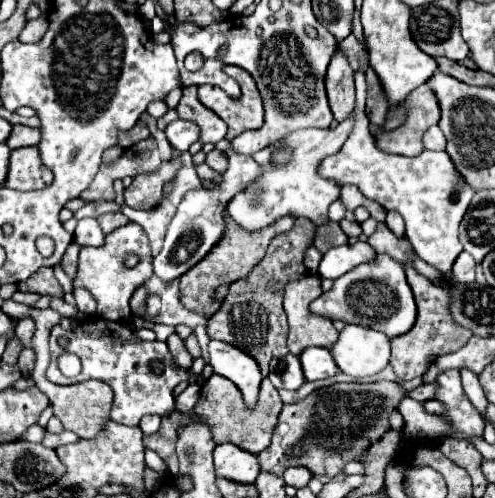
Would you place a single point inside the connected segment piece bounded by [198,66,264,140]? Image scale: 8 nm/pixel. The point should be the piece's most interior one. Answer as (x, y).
(246, 112)

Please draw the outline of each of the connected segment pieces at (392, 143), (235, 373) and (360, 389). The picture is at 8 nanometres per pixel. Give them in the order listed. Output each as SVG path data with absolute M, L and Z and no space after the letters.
M422 84L418 86L410 96L406 96L404 104L400 106L406 120L402 126L394 130L382 130L374 136L380 150L390 154L402 154L402 156L416 156L424 150L422 146L422 134L440 120L440 108L438 100L434 98L432 90Z
M218 340L210 342L210 364L216 374L228 378L242 392L242 400L248 408L254 408L258 402L262 374L254 358L234 348L232 344L224 344Z
M398 382L332 384L308 394L302 402L284 404L272 444L258 454L260 470L282 476L290 466L304 466L314 476L336 476L352 460L360 460L370 444L376 444L390 430L390 414L398 410L408 392Z

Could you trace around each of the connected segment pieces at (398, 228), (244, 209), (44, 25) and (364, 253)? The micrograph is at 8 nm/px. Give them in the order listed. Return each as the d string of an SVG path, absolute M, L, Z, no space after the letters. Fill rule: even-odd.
M388 212L386 224L390 226L390 230L394 230L394 236L398 236L398 238L404 236L404 220L402 220L402 216L398 216L398 212Z
M350 114L336 128L298 130L298 132L292 132L286 138L282 138L280 142L272 144L270 148L256 152L254 160L264 166L264 174L228 202L228 212L234 218L234 222L246 230L260 230L264 226L274 224L282 216L294 216L294 218L304 216L304 218L312 220L316 226L330 222L328 206L340 198L340 186L334 180L320 178L316 168L322 158L336 154L342 148L342 144L346 142L346 136L350 136L352 128L354 128L354 116ZM282 146L290 146L294 154L288 164L272 166L270 156L276 148L282 148Z
M40 16L38 20L30 20L26 24L26 28L22 30L22 34L20 34L18 40L24 42L24 44L34 44L36 40L40 40L46 34L46 30L48 30L48 18Z
M358 240L356 244L342 244L342 246L328 250L320 260L318 272L322 278L336 280L342 274L350 272L352 268L366 264L366 262L374 262L374 260L376 260L376 250L368 246L366 242Z

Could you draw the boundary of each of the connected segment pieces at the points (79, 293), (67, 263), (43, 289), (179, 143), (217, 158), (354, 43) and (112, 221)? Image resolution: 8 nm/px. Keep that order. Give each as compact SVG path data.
M74 288L74 298L76 298L76 308L80 312L96 312L96 304L94 304L94 296L90 296L90 292L86 292L86 288Z
M72 242L72 244L68 246L68 250L64 252L64 256L62 256L60 266L62 266L62 270L64 270L70 278L74 278L74 272L76 272L76 266L78 266L78 254L81 248L81 246Z
M40 268L38 272L34 272L34 276L24 280L22 284L18 284L18 290L50 294L50 296L56 296L56 298L62 298L62 294L64 294L52 268Z
M182 119L174 120L164 132L172 148L180 152L186 152L198 140L198 126Z
M212 150L212 152L206 156L206 164L208 164L210 168L214 168L216 172L226 172L226 168L228 168L228 158L226 158L226 154L220 152L220 150Z
M350 34L346 40L342 40L340 42L340 48L346 52L346 58L348 58L348 62L350 62L350 66L354 68L354 70L358 70L358 68L368 68L368 58L366 58L366 52L364 52L364 48L362 48L362 44Z
M116 212L116 214L102 214L98 216L98 222L100 222L100 228L104 234L110 234L112 230L124 226L126 222L130 222L122 212Z

